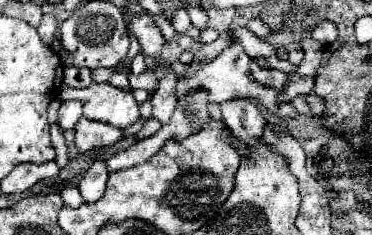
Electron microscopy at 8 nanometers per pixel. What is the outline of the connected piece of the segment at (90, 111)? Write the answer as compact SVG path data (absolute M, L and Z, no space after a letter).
M92 83L84 89L72 89L62 85L60 99L78 99L84 103L84 117L92 121L102 121L114 127L128 127L140 119L138 103L132 91L118 89L110 83Z

